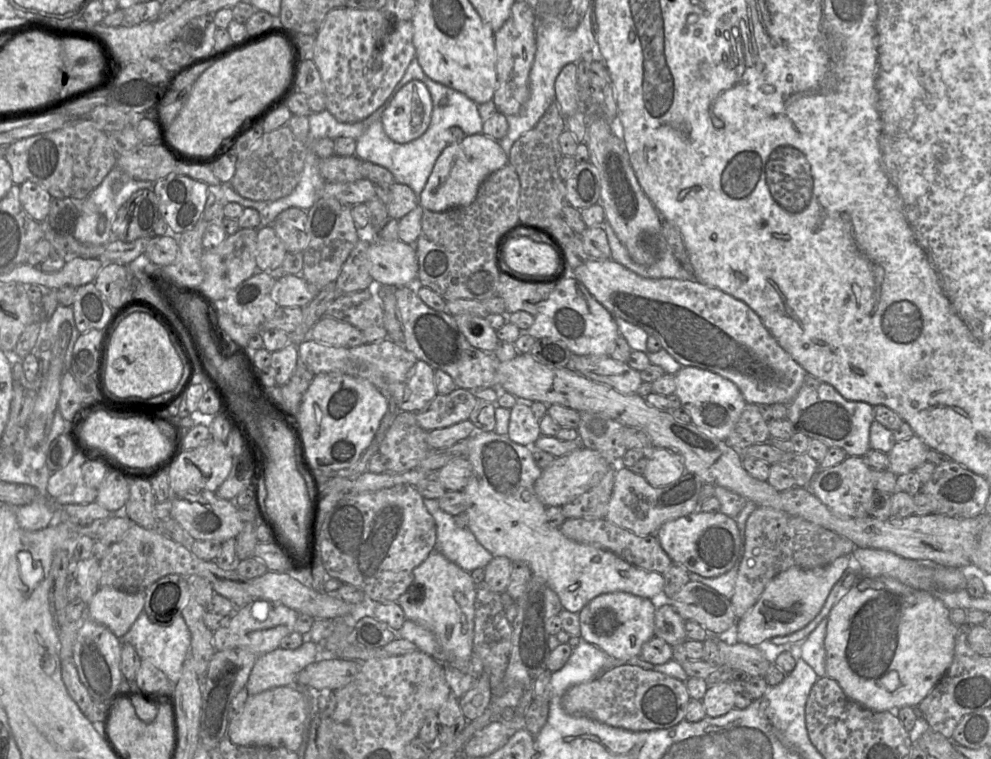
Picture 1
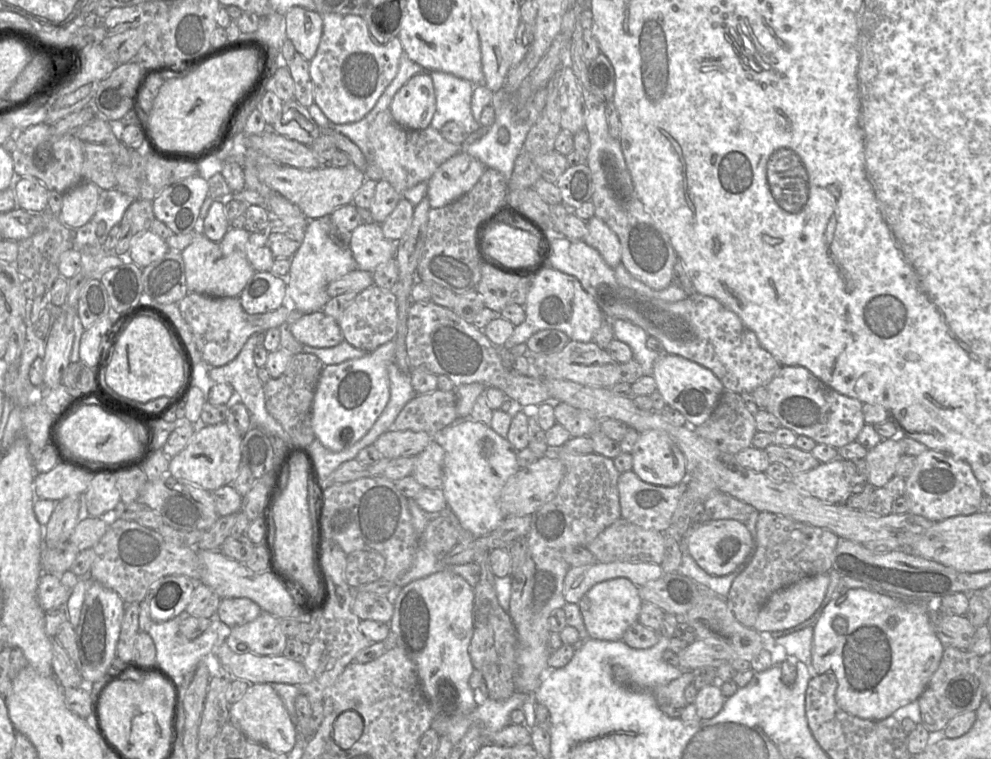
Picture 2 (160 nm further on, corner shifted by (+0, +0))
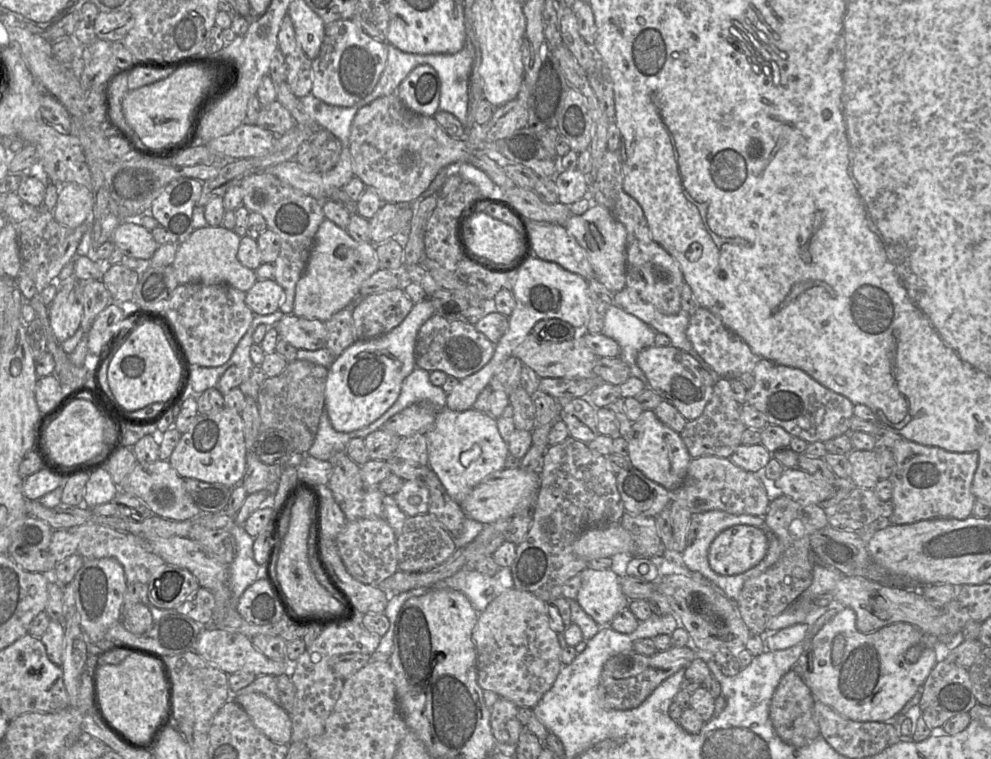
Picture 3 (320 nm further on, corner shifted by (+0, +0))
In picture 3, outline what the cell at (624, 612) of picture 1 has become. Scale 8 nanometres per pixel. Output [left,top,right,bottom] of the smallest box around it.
[578,567,630,626]

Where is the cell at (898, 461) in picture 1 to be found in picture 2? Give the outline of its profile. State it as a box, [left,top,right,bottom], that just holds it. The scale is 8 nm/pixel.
[864,438,902,488]

